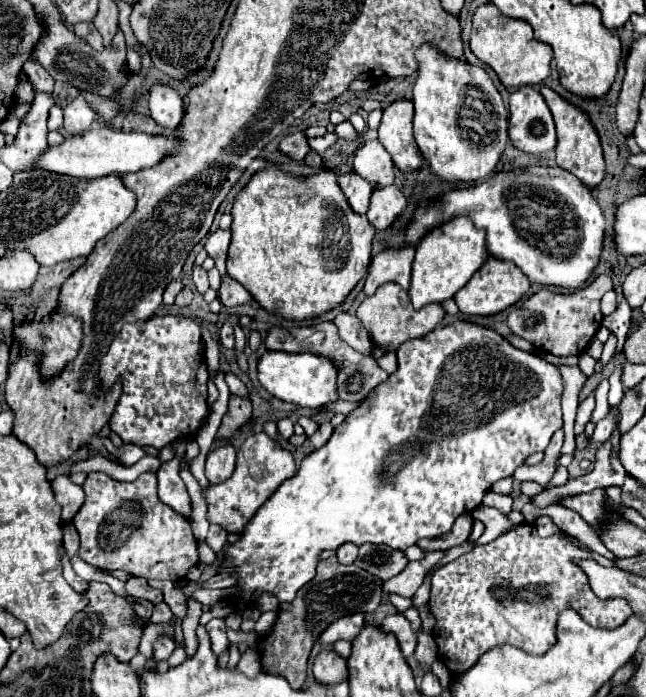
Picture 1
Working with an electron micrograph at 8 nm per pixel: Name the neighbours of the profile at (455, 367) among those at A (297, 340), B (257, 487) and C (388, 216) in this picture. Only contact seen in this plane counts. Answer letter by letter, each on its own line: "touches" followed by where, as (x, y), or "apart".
A: touches (374, 387)
B: touches (268, 499)
C: apart

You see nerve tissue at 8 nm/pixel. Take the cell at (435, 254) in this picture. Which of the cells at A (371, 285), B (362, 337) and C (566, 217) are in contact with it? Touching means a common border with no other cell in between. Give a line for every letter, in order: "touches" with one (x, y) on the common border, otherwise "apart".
A: touches (411, 268)
B: apart
C: touches (470, 221)

